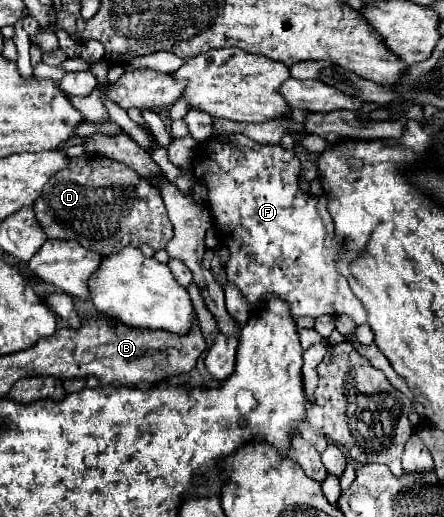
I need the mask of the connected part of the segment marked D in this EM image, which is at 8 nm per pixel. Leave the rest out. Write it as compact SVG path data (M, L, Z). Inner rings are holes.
M87 154L83 162L69 158L69 166L55 172L43 186L33 210L47 238L75 240L101 256L109 256L127 244L139 246L141 242L153 250L163 250L173 232L159 188L143 180L127 164L97 154Z

